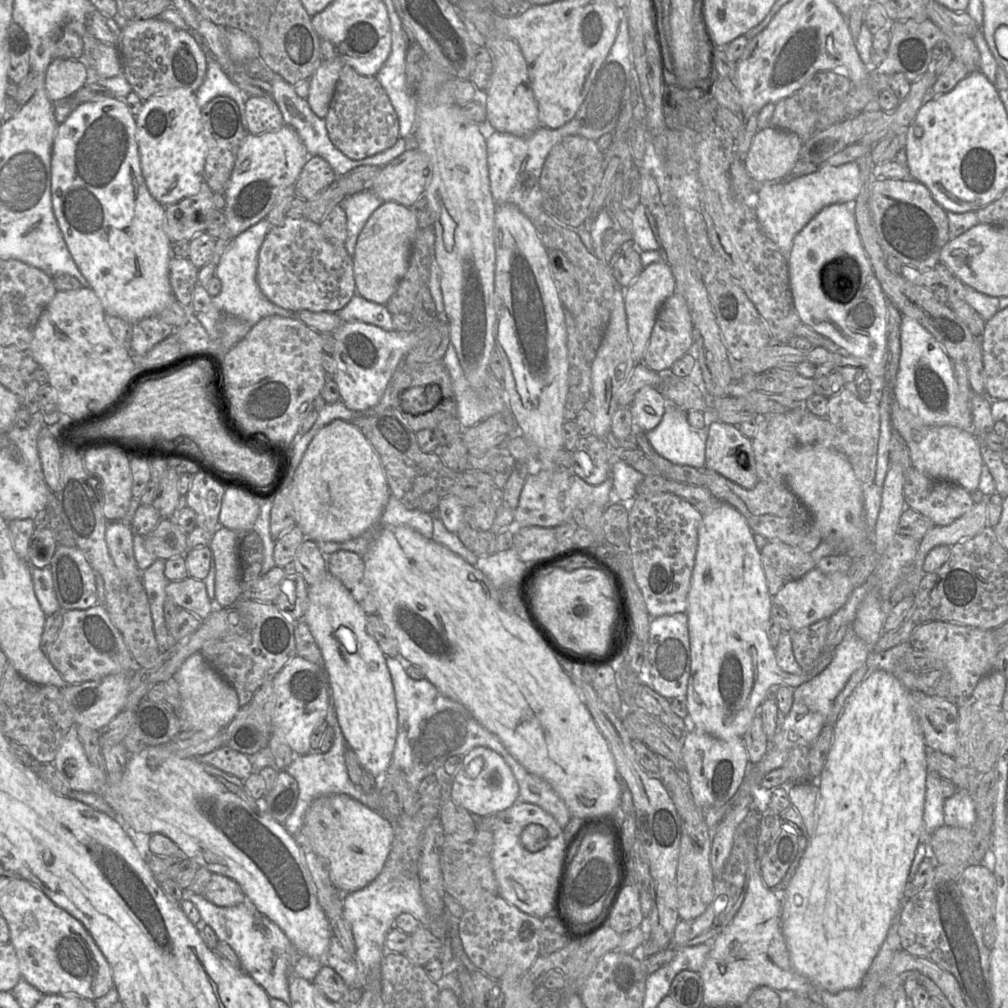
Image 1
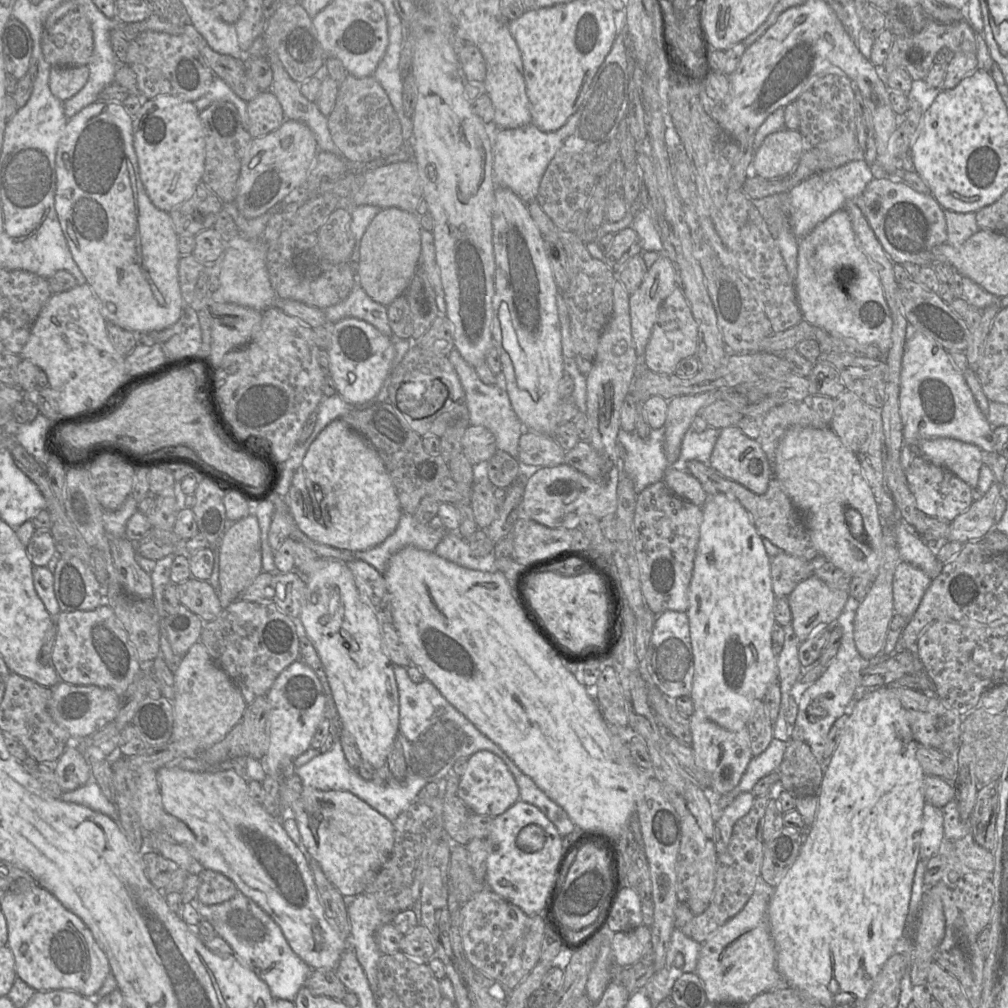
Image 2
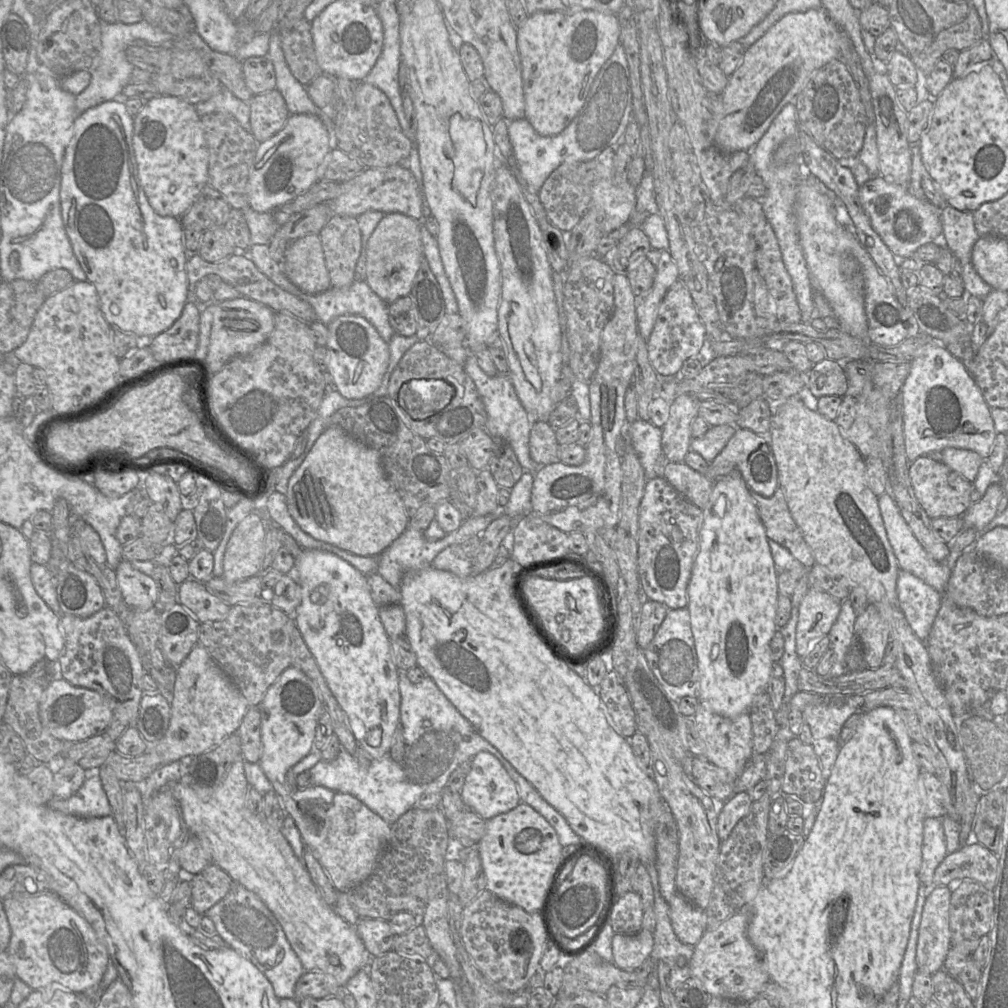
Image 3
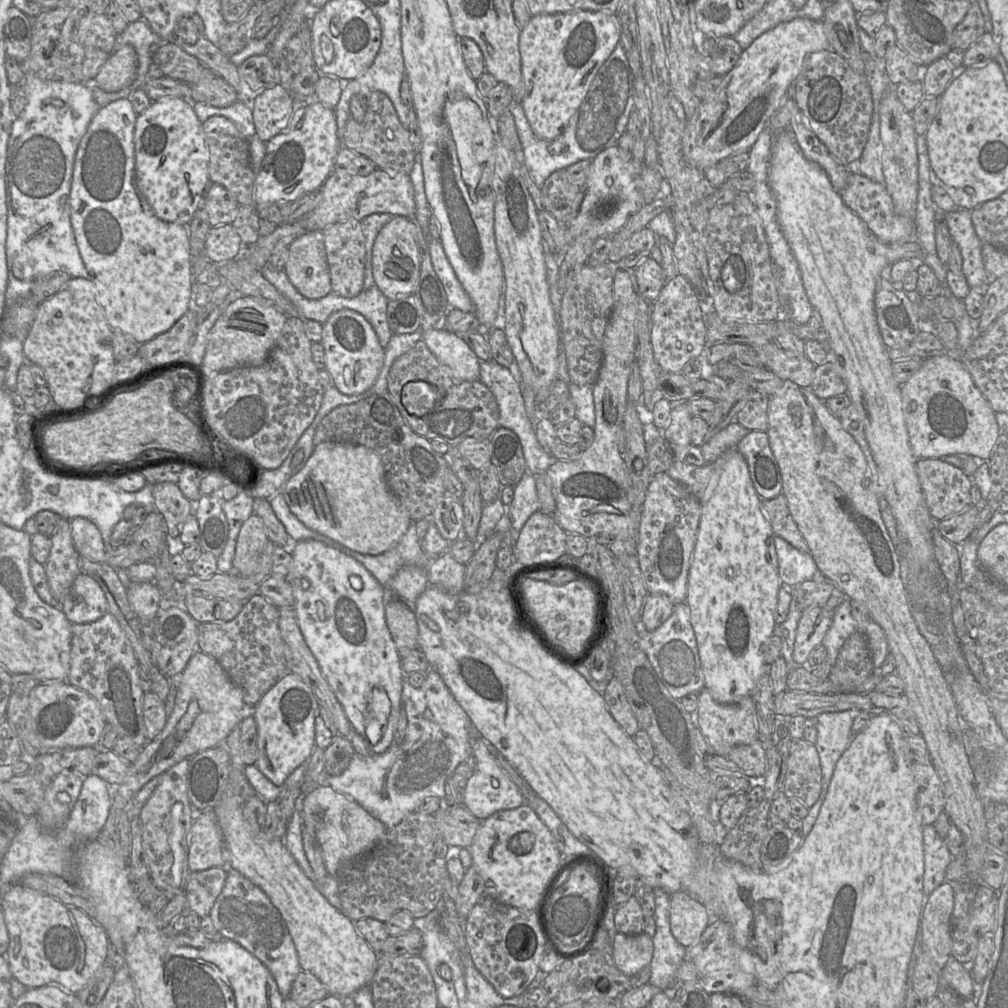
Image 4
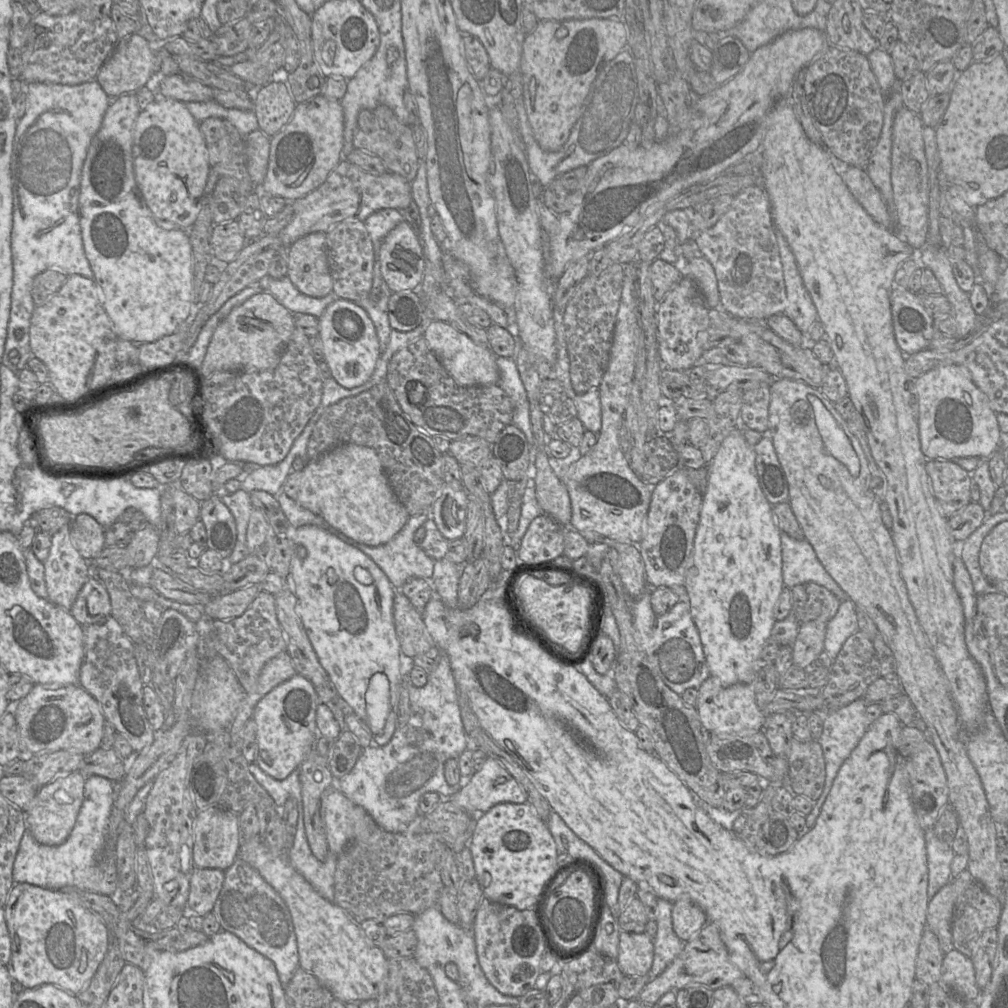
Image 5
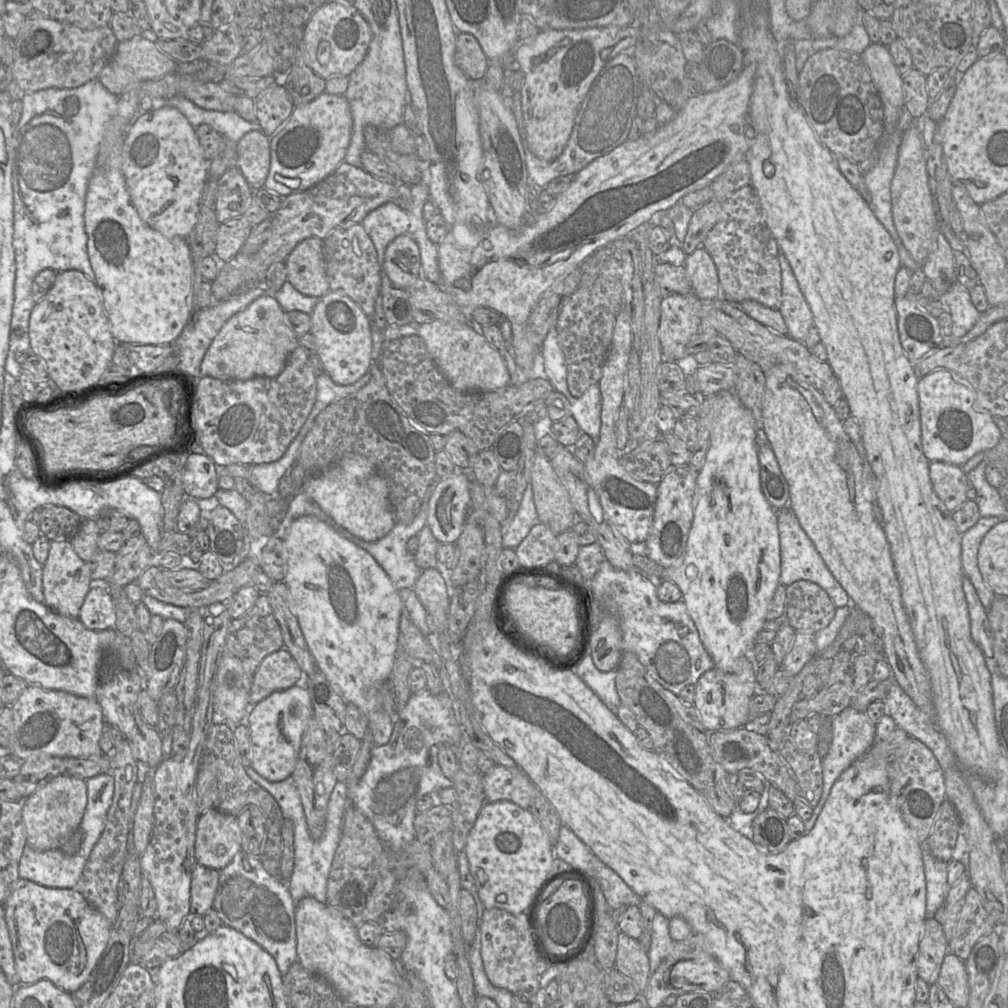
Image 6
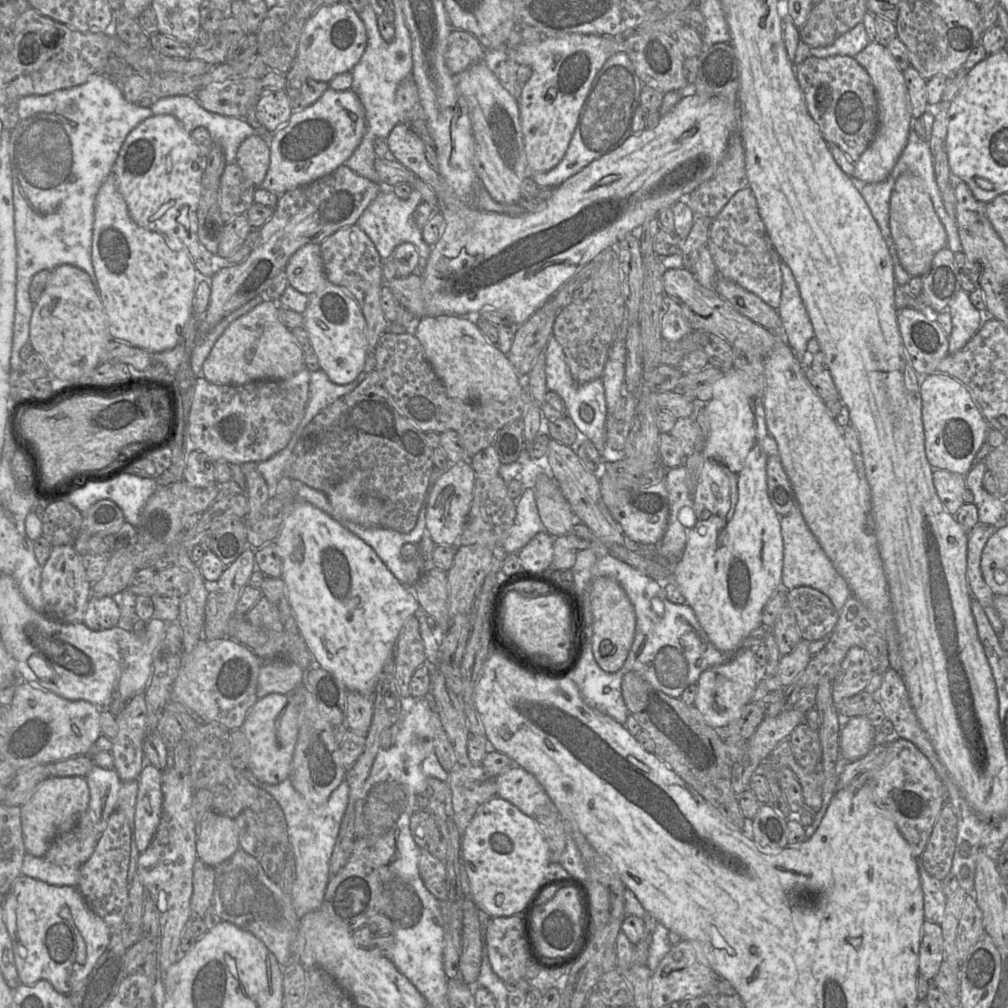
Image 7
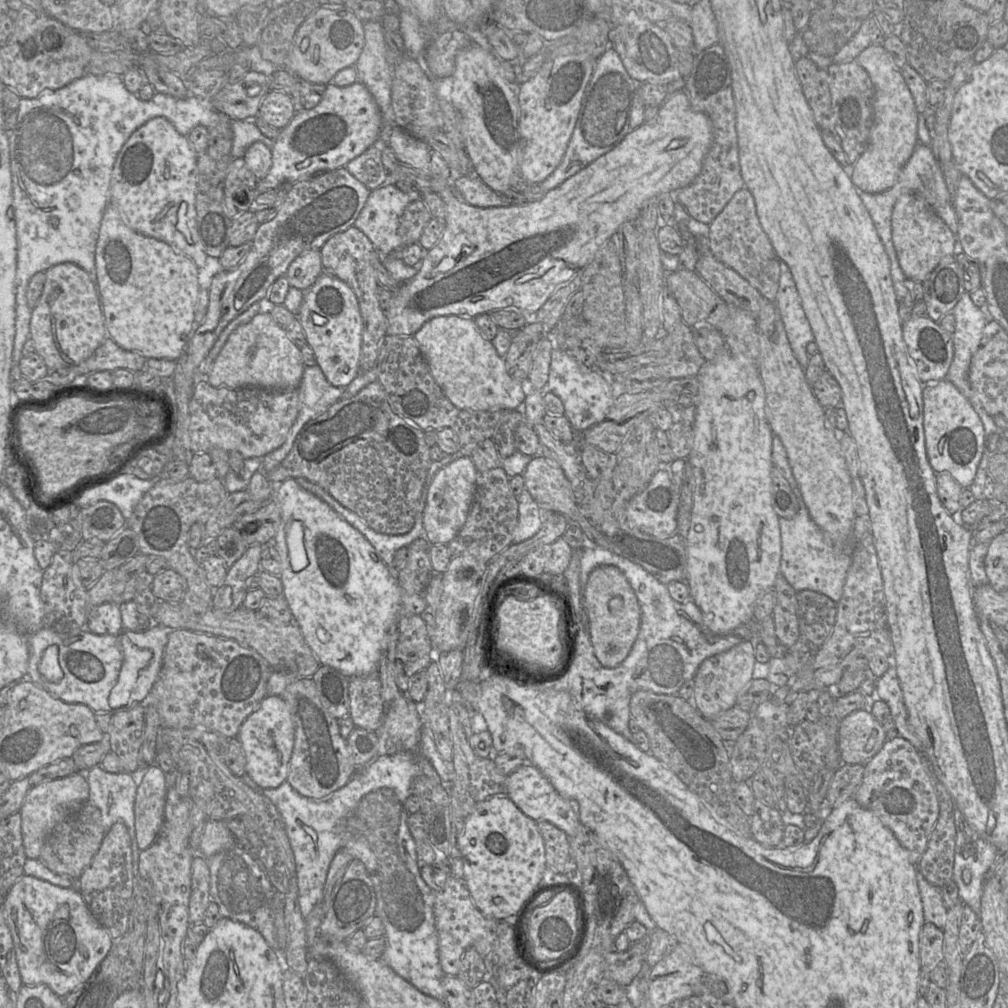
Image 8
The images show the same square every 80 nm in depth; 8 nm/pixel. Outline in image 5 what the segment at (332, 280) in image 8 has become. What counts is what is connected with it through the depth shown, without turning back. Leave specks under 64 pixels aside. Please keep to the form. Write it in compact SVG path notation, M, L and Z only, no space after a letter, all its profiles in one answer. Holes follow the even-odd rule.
M337 299L319 317L319 323L319 337L331 377L346 389L363 385L371 377L380 356L375 327L368 314L352 301Z

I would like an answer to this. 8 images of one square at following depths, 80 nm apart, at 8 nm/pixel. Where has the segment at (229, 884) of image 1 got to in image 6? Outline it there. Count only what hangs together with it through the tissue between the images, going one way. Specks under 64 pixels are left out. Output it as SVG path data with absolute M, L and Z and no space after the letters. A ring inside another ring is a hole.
M195 864L191 878L190 915L204 916L212 909L219 884L219 871Z

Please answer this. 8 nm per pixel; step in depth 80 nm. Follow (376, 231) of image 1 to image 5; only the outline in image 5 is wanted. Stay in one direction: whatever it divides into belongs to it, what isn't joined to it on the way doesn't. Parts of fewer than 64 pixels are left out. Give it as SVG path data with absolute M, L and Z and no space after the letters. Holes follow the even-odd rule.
M406 220L384 238L379 262L382 278L392 293L414 291L420 284L425 259L416 230Z

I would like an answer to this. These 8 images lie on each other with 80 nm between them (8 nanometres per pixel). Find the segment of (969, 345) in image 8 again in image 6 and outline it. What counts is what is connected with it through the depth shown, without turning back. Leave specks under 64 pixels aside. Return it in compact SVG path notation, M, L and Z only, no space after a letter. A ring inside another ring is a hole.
M956 281L948 291L939 297L952 317L952 337L967 334L977 322L980 312L973 306L970 292Z

